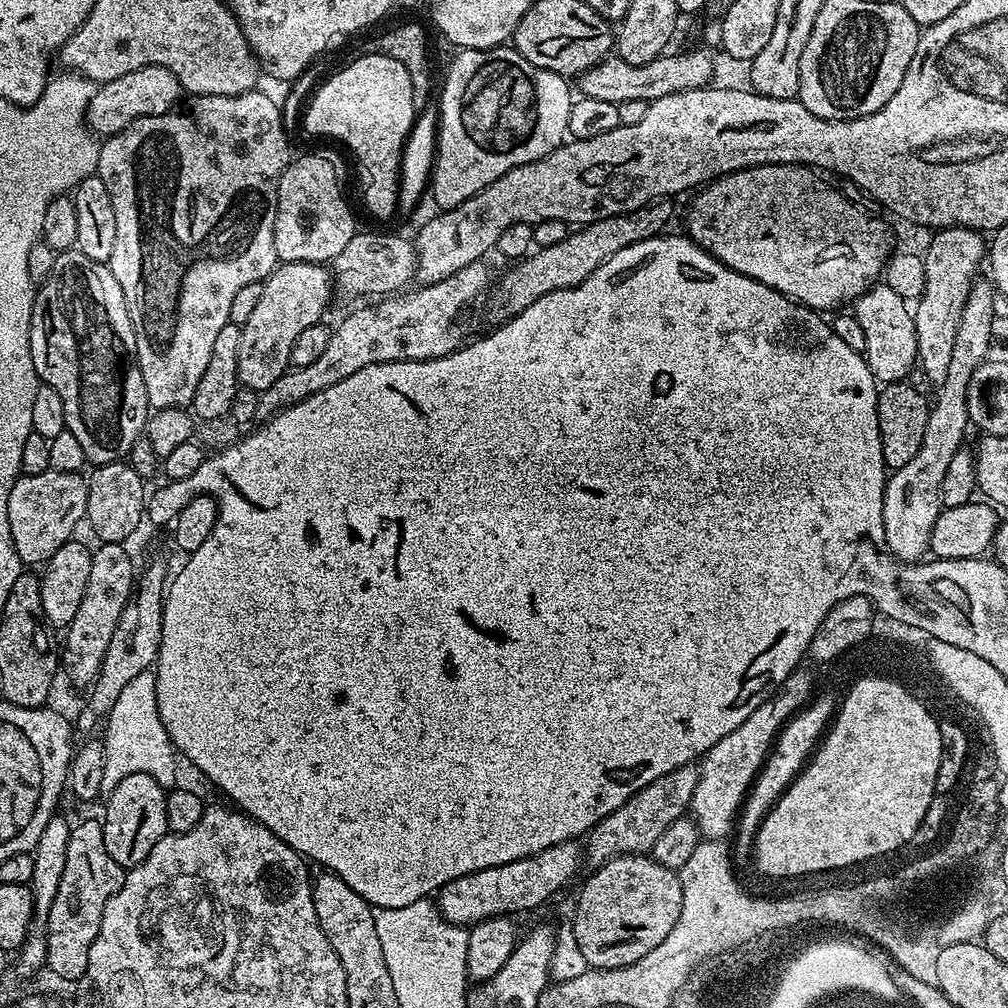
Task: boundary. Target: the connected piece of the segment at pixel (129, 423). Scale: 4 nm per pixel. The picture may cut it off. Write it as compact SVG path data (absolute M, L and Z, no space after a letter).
M69 250L57 255L50 276L36 289L36 301L30 318L30 358L34 358L34 370L40 375L41 384L49 384L54 390L58 390L59 396L62 397L62 402L66 406L66 431L78 438L85 461L92 466L123 461L129 455L135 440L145 431L150 405L146 394L146 382L142 382L142 370L136 360L136 335L126 306L126 298L122 294L122 286L118 286L118 278L114 278L108 264L94 262L78 250Z

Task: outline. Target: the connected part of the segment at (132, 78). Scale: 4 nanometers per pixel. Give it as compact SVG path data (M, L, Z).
M153 64L142 66L138 70L130 70L130 74L103 81L97 87L94 98L88 103L86 124L97 137L117 136L136 120L173 111L179 105L176 103L180 96L182 97L180 83L174 74L170 74L170 70Z

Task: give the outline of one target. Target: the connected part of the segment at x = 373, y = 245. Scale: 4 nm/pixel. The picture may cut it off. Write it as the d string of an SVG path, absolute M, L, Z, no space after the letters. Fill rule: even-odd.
M357 231L354 238L350 238L350 243L346 245L346 250L338 254L336 260L331 261L330 271L334 277L334 288L337 293L344 296L372 296L368 298L380 298L385 294L395 293L403 289L409 279L416 274L416 246L411 239L404 236L387 236L384 232L364 232Z

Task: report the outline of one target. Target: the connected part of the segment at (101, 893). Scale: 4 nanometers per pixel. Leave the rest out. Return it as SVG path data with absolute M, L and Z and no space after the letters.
M99 819L77 823L66 842L66 867L62 870L62 882L58 882L58 894L54 894L54 906L50 906L46 925L46 968L58 979L78 982L86 974L90 946L98 934L106 902L123 886L125 875L125 869L114 862L106 850L103 823Z

